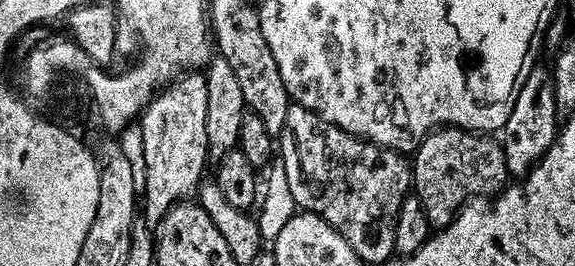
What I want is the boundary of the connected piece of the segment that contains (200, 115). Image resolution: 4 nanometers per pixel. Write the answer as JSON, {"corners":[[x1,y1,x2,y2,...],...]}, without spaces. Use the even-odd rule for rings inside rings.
{"corners":[[188,72,167,83,144,107,138,118,138,127,142,132,146,168,142,217,149,224,158,224,173,204,191,199,197,193,205,177,204,165,210,162,206,140,206,80,203,73]]}

